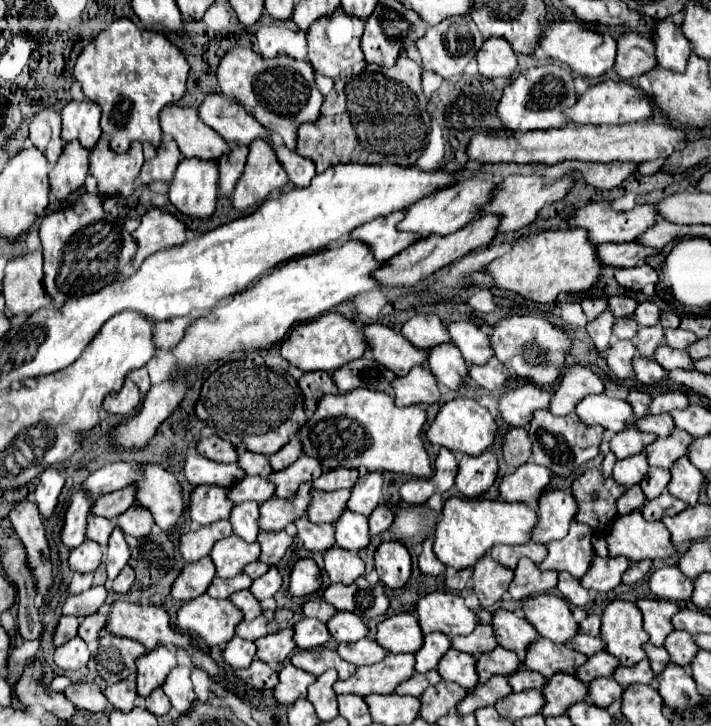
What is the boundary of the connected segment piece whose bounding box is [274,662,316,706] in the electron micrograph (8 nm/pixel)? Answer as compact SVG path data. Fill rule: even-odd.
M290 662L280 672L280 682L274 688L274 696L280 704L294 704L298 698L306 698L306 688L316 682L316 676L292 666Z

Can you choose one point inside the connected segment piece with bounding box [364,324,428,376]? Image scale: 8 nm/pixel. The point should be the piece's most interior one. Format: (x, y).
(388, 347)

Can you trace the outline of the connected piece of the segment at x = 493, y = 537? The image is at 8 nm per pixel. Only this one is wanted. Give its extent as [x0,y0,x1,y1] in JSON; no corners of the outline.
[434,496,536,570]

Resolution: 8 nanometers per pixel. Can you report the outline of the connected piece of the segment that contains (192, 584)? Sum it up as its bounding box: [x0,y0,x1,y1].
[172,556,216,602]

